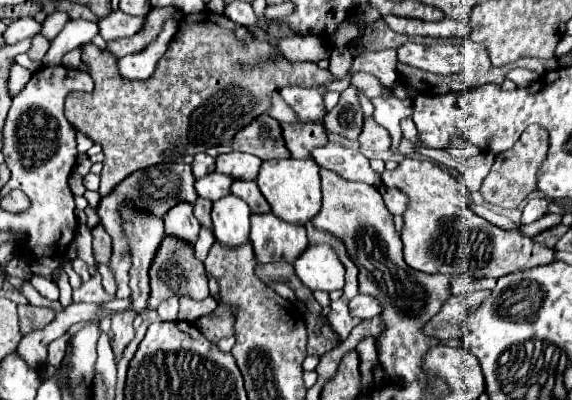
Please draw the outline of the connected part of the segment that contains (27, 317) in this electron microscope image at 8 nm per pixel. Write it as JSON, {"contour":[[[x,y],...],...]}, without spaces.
{"contour":[[[25,304],[25,306],[19,310],[21,334],[27,336],[29,332],[35,332],[35,330],[45,328],[55,316],[57,316],[57,312],[51,310],[51,308],[35,308],[35,306]]]}

